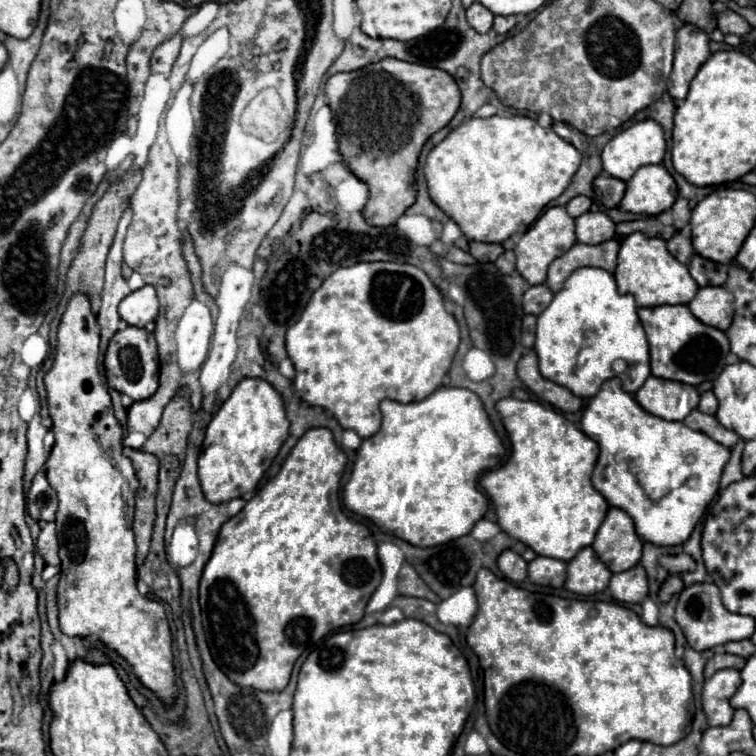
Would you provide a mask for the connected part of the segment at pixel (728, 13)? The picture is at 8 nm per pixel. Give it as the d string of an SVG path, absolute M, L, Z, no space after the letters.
M723 10L721 14L717 14L717 26L723 34L737 34L737 36L743 36L751 30L747 20L733 10Z

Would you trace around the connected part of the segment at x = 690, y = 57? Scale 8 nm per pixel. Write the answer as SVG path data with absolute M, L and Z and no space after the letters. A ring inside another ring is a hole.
M685 24L683 28L677 30L675 62L667 82L667 92L671 94L673 100L677 102L685 100L691 80L695 78L697 70L705 64L709 56L711 56L709 36L703 30L699 30L693 24Z

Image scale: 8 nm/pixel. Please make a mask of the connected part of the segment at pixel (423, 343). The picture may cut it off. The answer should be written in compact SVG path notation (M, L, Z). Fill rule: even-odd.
M359 262L335 270L321 288L313 292L301 320L287 330L285 346L295 366L293 386L301 400L309 406L329 410L341 428L355 430L361 438L369 438L381 426L379 402L383 398L407 404L425 400L441 386L459 346L459 324L453 314L445 310L437 286L417 266L399 262Z

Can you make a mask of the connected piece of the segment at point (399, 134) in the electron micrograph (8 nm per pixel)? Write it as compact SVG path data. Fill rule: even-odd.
M383 58L353 72L333 74L325 84L337 122L339 152L351 172L369 186L363 218L371 226L393 226L417 198L415 170L425 142L455 116L461 96L445 70Z

